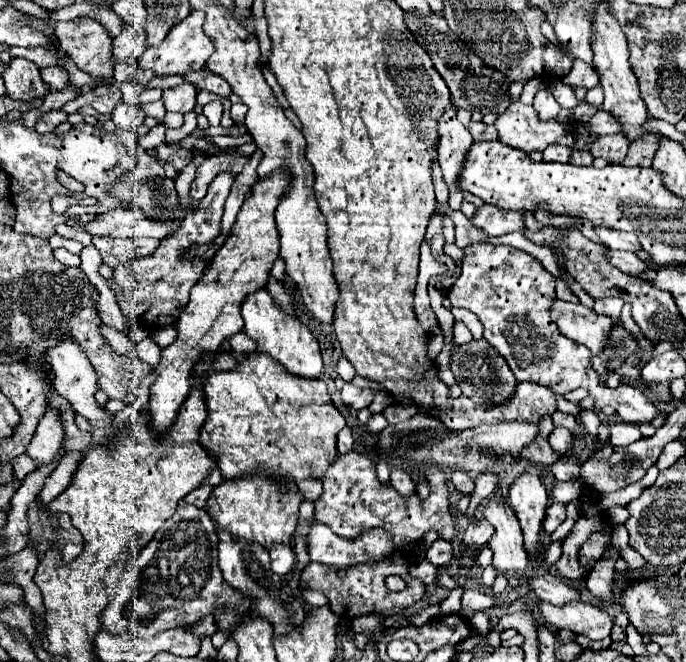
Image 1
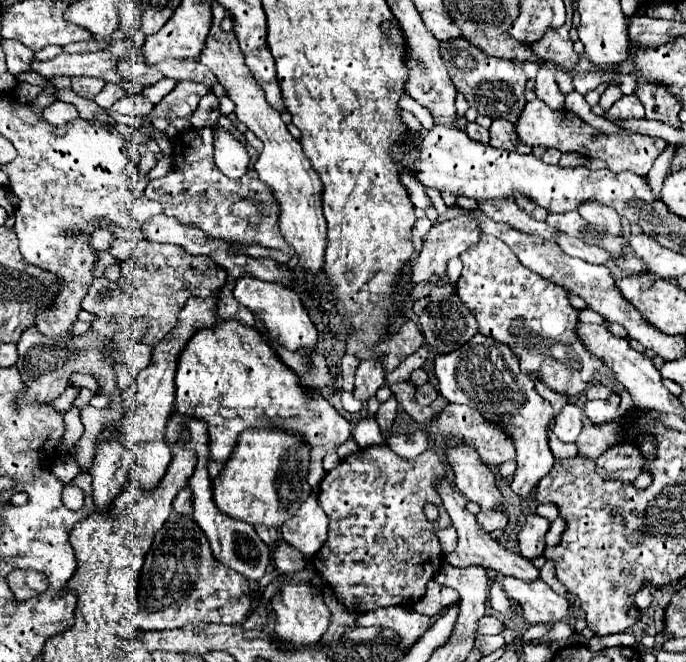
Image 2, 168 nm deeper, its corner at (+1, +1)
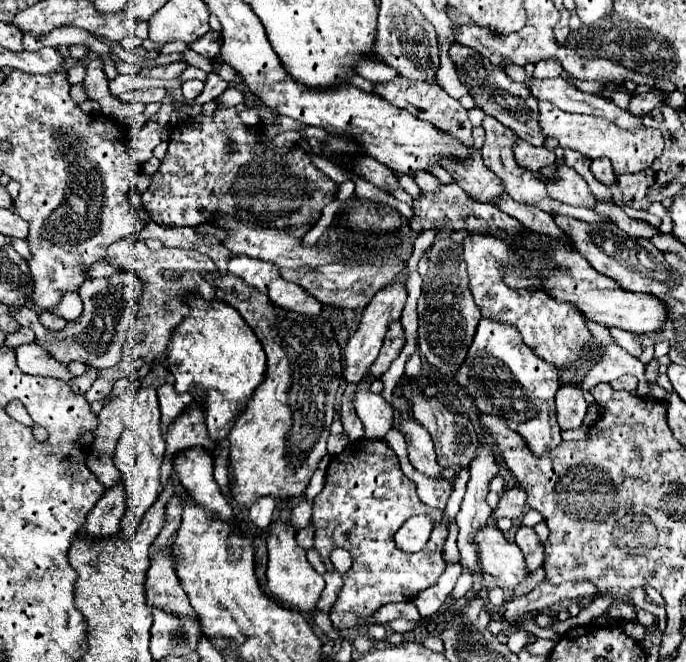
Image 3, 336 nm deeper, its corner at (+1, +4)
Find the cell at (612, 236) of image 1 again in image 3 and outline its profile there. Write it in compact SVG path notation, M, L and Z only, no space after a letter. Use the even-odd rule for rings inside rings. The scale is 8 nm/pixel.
M562 158L556 160L556 182L548 182L546 190L548 196L554 200L560 200L564 204L582 206L582 208L594 208L596 200L592 198L592 192L588 190L588 184L580 174L576 174L572 168L564 164Z

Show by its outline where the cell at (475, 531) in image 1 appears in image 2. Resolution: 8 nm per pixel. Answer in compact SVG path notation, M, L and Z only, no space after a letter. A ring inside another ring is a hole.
M480 511L480 513L476 515L476 519L478 519L480 527L482 527L486 533L496 531L496 529L504 529L506 523L508 523L508 515L506 515L506 513L500 513L500 511L484 511L484 513Z

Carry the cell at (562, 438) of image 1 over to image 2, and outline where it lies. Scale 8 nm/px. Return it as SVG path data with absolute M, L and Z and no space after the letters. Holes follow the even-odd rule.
M568 403L556 417L554 433L560 441L574 443L580 435L580 429L582 429L582 411L574 403Z

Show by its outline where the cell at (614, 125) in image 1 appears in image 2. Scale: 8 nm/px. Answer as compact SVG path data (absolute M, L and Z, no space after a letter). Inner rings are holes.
M624 95L618 99L604 117L608 121L624 121L624 119L642 119L644 117L644 105L634 95Z

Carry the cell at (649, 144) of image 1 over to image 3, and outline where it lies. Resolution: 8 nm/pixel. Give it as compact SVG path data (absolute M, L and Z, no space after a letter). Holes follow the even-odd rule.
M540 102L540 128L546 136L556 138L562 148L570 148L580 152L582 156L594 160L594 158L608 158L612 162L614 174L630 174L630 172L642 172L646 170L664 150L664 138L658 130L640 126L640 130L620 130L614 122L600 120L594 116L582 116L582 114L568 114L560 108Z

